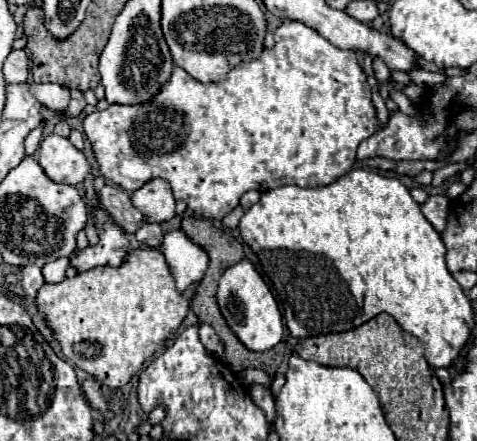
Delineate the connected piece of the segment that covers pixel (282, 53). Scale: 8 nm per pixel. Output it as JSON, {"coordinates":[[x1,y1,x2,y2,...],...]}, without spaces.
{"coordinates":[[284,21,282,25,278,25,278,29,274,31,274,41,276,43,272,49,264,49,262,55,250,63,236,65,234,69,230,69,230,73,222,81,200,83,196,79,192,79,184,69,174,65,168,83,162,85,160,93,152,101,146,101,144,105,110,105,106,111,96,111,96,113,88,115,84,119,84,133,86,133,88,141,92,143,92,151,96,155,98,165,100,165,100,173,130,193,134,193,136,189,140,189,142,185,146,185,152,179,164,179,170,183,174,199,184,201,188,205,188,209,192,209,196,215,200,215,204,219,224,219,234,207,238,207,240,197,250,189,268,191,268,189,276,189,282,185,316,187,316,185,332,183,340,175,348,173,352,169,352,165,356,163,358,145,384,127,378,121,376,107,372,105,370,85,368,85,366,75,358,63,356,51,344,51,344,49,334,47,318,31,314,31,312,27,308,27,300,21]]}

